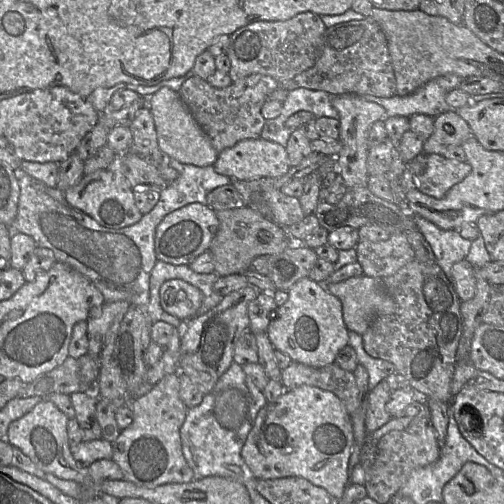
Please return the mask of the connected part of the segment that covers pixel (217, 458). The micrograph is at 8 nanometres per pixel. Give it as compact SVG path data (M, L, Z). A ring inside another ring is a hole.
M233 362L201 403L188 409L180 436L182 451L194 472L194 480L209 476L239 477L242 465L247 466L241 456L242 447L257 414L266 403L263 392L246 375L242 366Z

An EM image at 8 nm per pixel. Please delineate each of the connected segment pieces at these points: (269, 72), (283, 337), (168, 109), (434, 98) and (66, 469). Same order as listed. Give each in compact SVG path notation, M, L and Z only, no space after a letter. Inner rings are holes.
M303 12L285 21L256 21L230 35L226 55L230 59L232 82L253 74L274 78L280 84L311 68L317 61L326 26L320 16Z
M308 276L296 282L288 291L289 298L279 306L275 320L271 320L267 329L267 336L273 347L287 354L294 362L321 368L335 363L337 354L349 344L349 330L343 319L342 303L327 291L324 284L320 284Z
M162 87L147 99L147 106L154 119L158 146L167 160L200 167L215 163L219 153L213 147L210 138L193 118L178 92L169 87Z
M446 74L428 81L406 96L394 95L388 98L373 95L361 95L365 100L375 102L385 108L388 116L411 117L415 114L436 116L452 110L446 102L446 95L458 88L463 78L455 74Z
M43 398L30 412L9 425L6 440L27 455L46 474L79 484L86 483L89 468L79 467L72 456L68 439L68 421L66 414L51 400Z

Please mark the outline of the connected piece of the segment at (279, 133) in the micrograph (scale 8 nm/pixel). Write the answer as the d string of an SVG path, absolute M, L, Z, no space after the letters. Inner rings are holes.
M298 88L288 92L282 102L282 112L274 119L265 120L260 138L276 142L286 147L294 129L287 128L285 123L289 117L299 111L311 112L315 118L330 117L340 120L340 115L332 105L332 95L321 90ZM275 124L276 132L270 132L269 126Z

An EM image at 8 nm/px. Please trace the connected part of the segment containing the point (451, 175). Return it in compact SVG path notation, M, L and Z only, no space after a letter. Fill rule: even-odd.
M429 154L424 171L417 176L416 188L428 196L442 198L471 172L471 168L466 161L448 159L441 154Z

